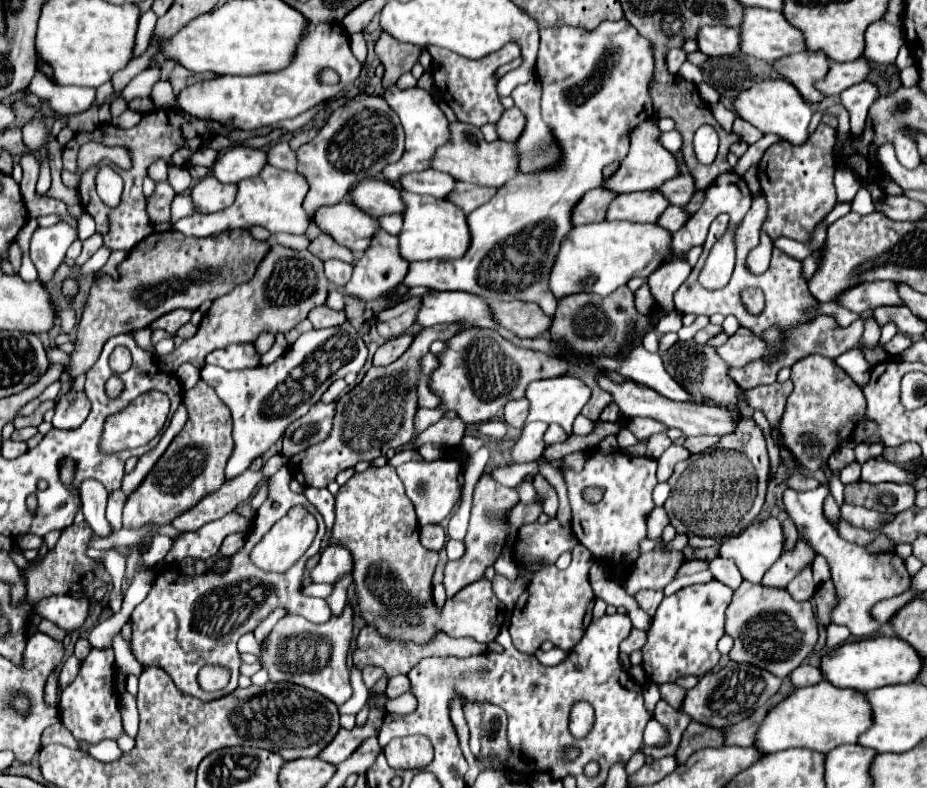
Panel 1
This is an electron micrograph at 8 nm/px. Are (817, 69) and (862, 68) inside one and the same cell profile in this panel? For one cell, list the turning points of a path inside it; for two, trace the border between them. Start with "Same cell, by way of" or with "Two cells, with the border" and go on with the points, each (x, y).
Two cells, with the border (828, 99), (827, 93), (822, 92), (817, 87), (817, 83), (825, 79), (833, 62)

